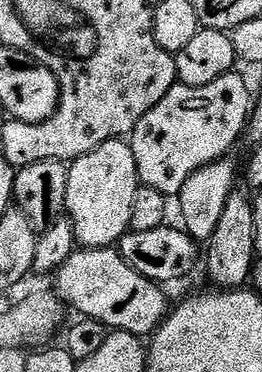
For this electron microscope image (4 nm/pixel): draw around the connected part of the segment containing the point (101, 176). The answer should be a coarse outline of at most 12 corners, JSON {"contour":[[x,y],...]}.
{"contour":[[118,139],[69,165],[65,213],[83,249],[130,232],[139,187]]}

